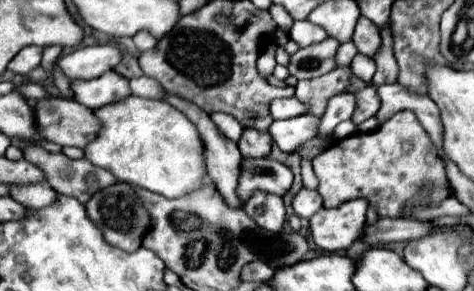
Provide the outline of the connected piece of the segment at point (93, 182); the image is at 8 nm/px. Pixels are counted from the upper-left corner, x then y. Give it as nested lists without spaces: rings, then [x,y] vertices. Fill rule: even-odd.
[[[28,147],[24,159],[46,173],[46,181],[56,193],[76,197],[86,203],[96,191],[120,183],[110,171],[92,165],[88,159],[68,159],[64,153],[48,153],[42,147]]]

